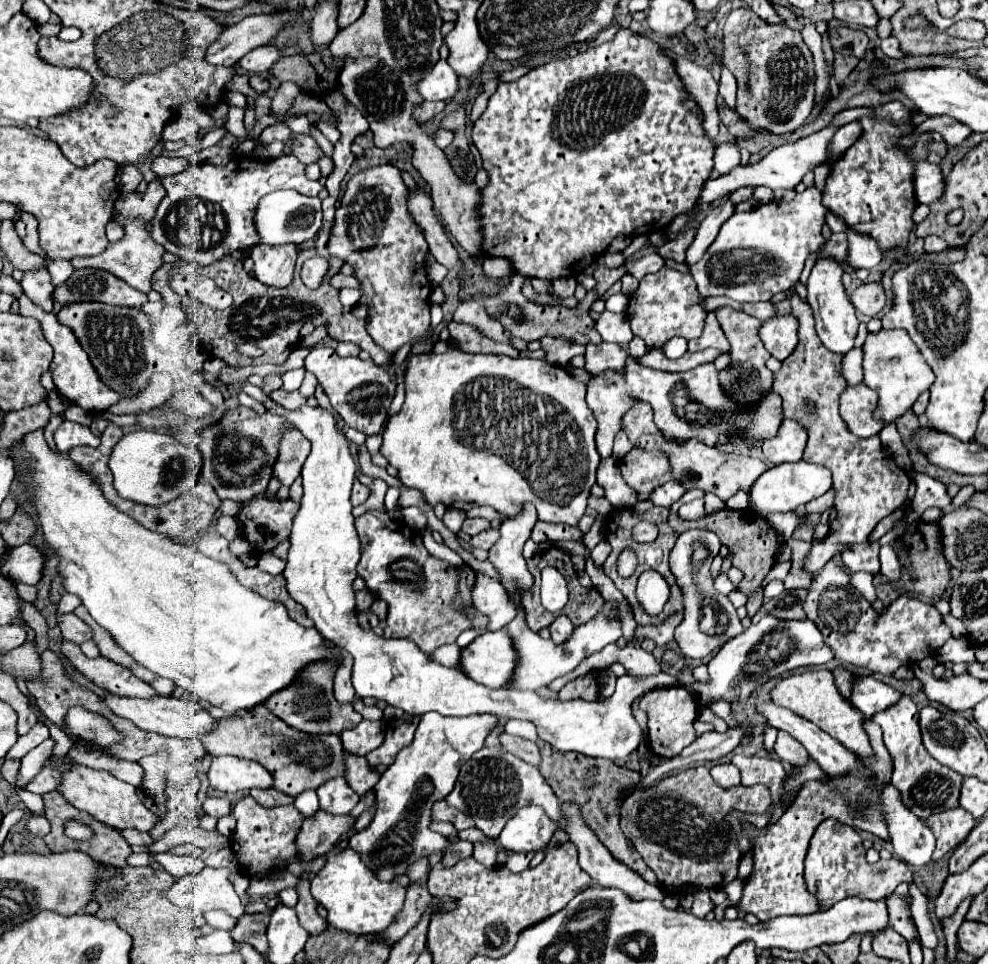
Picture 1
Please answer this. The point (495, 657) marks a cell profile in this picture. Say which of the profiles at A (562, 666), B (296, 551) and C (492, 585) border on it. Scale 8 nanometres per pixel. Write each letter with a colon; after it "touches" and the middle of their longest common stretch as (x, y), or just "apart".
A: touches (516, 653)
B: touches (480, 683)
C: touches (494, 630)

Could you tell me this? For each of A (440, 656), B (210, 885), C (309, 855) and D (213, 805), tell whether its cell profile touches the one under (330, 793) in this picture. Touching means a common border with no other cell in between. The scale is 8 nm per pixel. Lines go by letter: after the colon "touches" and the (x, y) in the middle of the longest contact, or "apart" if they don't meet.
A: apart
B: apart
C: touches (333, 813)
D: apart

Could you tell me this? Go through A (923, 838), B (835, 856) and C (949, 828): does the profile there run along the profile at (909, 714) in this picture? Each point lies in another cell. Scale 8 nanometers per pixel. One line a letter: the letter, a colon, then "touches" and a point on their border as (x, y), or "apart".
A: touches (904, 804)
B: apart
C: touches (942, 811)

